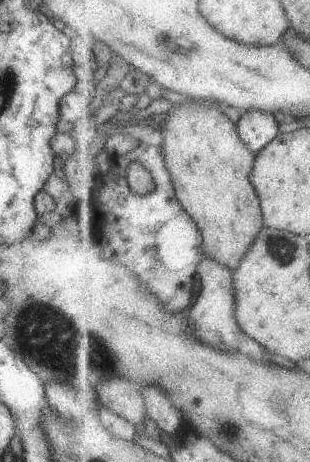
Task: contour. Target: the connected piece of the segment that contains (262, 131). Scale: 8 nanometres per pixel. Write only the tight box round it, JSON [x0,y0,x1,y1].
[238,111,281,154]

